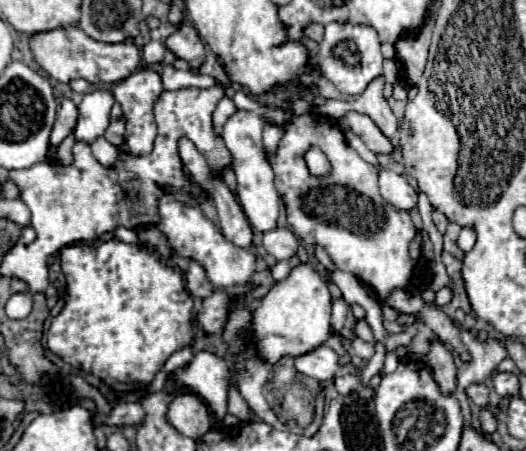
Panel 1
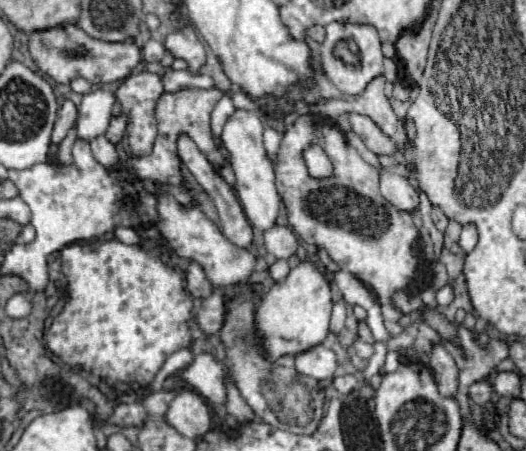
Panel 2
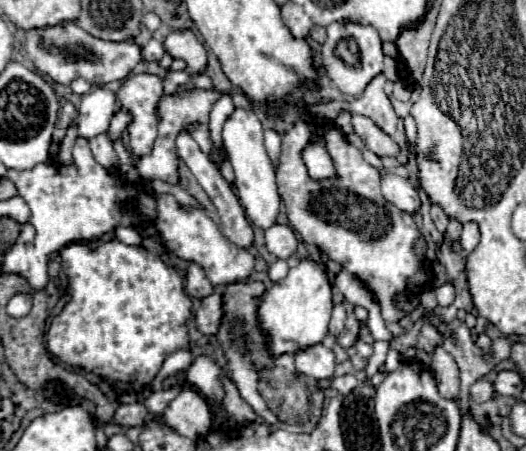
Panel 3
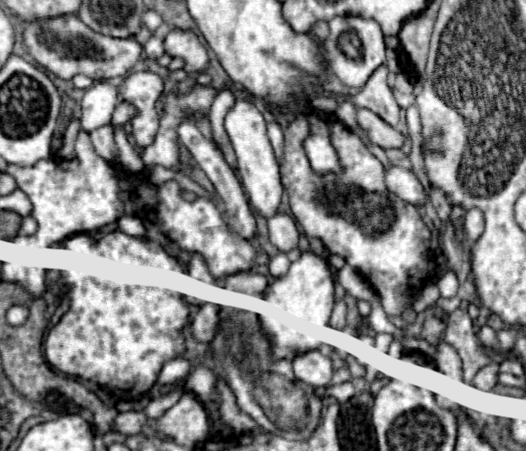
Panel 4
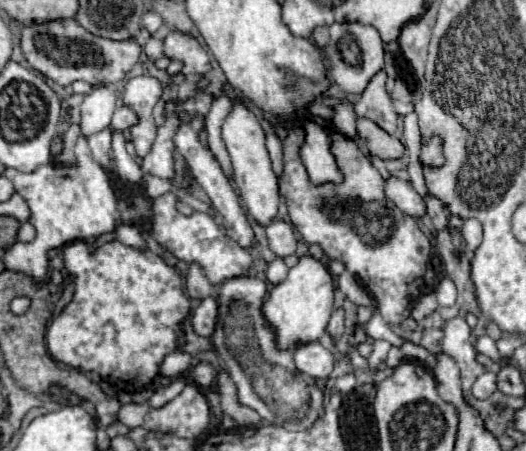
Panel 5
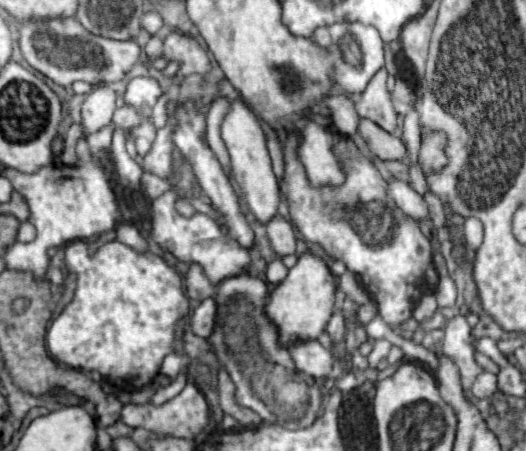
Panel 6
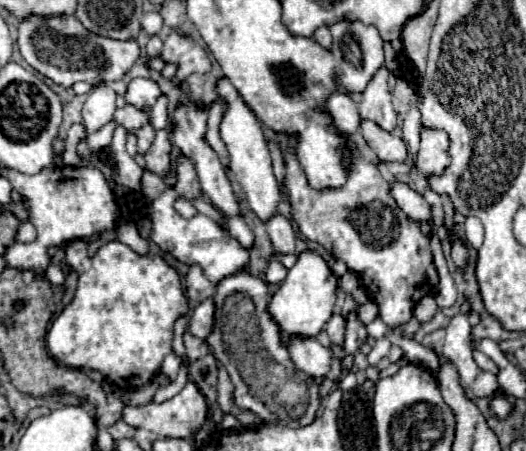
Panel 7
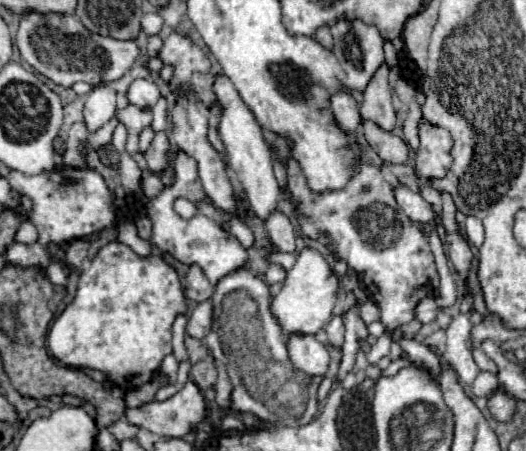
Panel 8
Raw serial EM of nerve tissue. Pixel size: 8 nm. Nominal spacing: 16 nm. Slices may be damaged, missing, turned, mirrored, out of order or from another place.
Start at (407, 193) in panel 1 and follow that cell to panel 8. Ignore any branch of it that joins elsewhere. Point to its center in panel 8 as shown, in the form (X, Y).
(421, 211)

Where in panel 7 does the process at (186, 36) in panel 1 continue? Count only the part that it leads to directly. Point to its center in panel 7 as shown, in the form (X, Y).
(181, 50)

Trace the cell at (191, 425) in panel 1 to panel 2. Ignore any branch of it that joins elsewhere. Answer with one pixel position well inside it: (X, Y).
(189, 415)

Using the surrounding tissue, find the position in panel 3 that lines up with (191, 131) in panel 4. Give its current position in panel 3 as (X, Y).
(188, 141)

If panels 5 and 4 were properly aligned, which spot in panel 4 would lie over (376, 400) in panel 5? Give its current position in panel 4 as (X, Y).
(374, 409)

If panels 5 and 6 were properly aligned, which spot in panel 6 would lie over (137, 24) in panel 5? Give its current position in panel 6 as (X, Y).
(137, 24)

